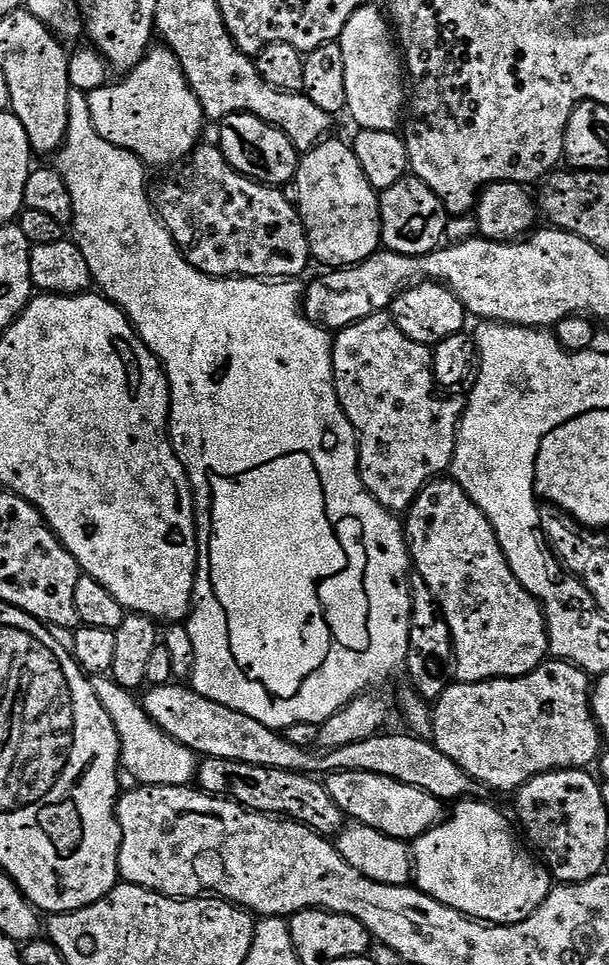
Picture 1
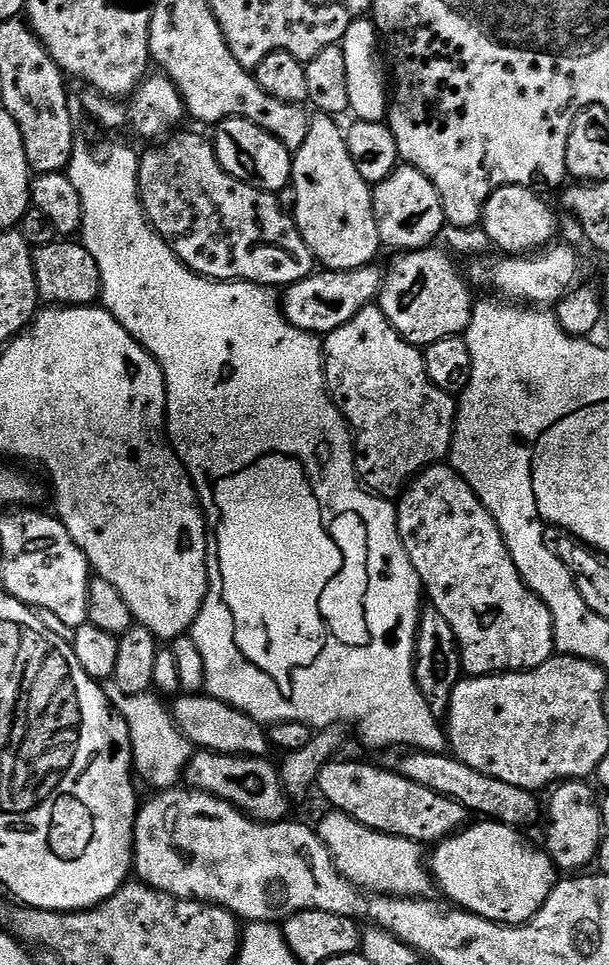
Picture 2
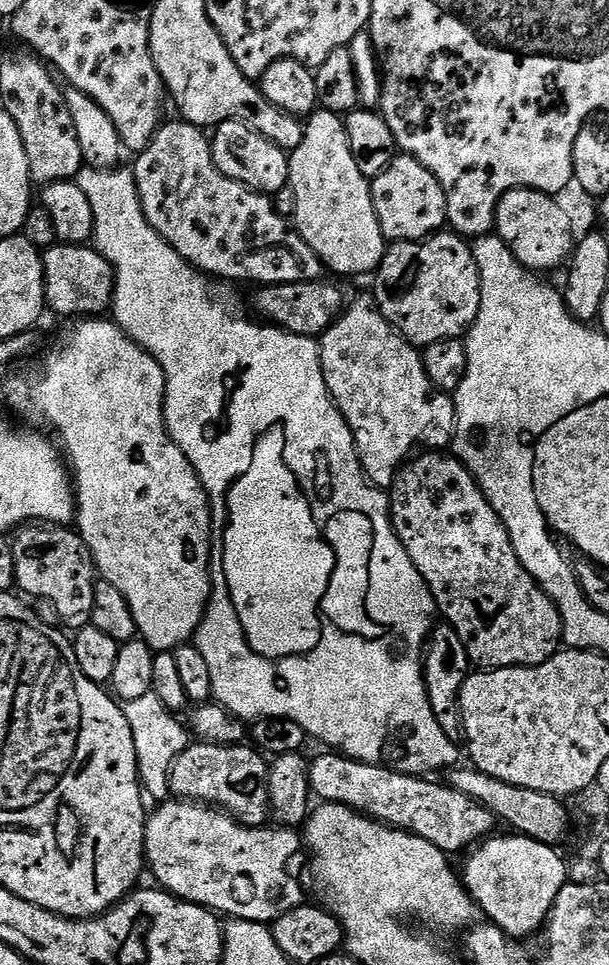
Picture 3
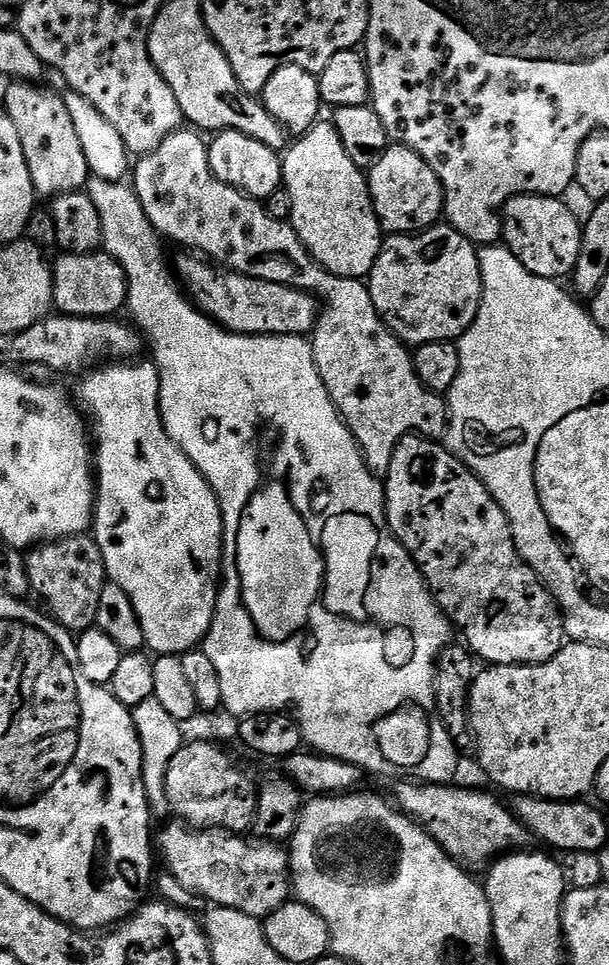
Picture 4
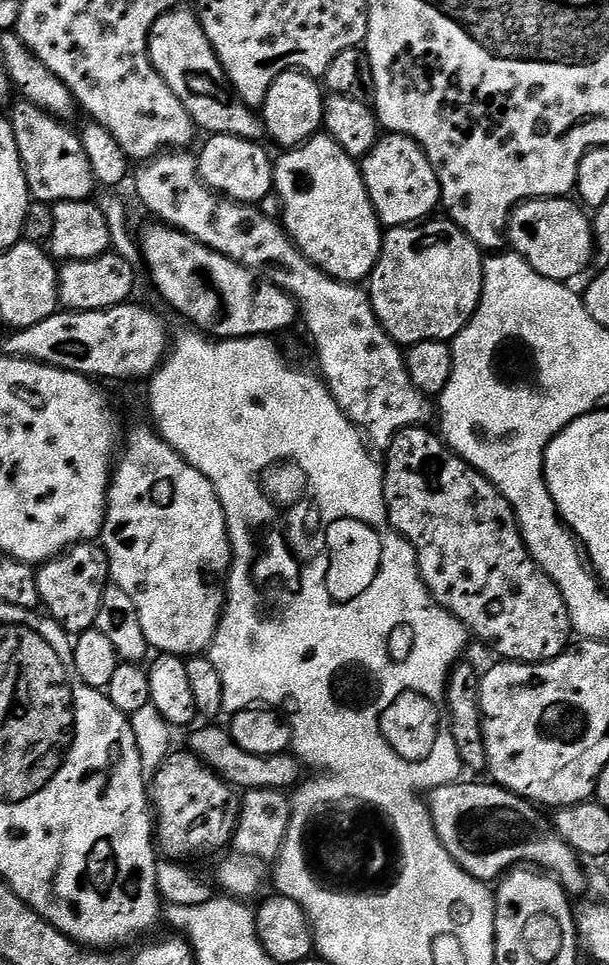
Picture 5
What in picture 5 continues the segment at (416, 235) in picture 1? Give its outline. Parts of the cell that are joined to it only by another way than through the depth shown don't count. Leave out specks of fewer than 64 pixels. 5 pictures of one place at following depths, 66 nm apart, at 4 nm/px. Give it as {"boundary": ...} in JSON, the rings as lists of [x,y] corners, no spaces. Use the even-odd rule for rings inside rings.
{"boundary":[[[381,135],[370,154],[359,161],[370,202],[376,217],[385,229],[401,228],[404,224],[418,224],[441,207],[440,183],[426,158],[423,148],[409,136]]]}

